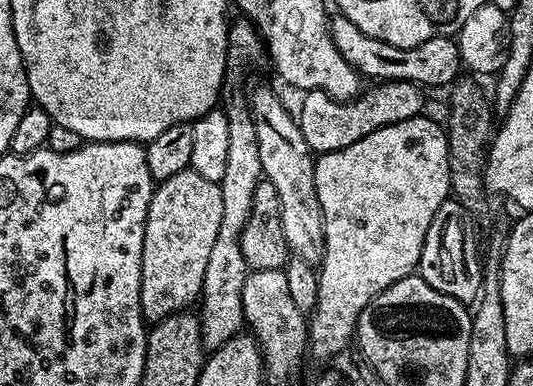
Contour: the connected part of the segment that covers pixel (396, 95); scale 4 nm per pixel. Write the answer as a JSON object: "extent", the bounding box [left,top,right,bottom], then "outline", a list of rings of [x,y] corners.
{"extent":[297,81,425,152],"outline":[[[379,81],[366,91],[367,88],[354,99],[346,101],[329,97],[324,91],[308,91],[302,96],[303,104],[300,105],[299,111],[297,110],[297,122],[312,152],[340,151],[385,125],[393,125],[397,121],[409,121],[424,114],[425,91],[418,83]]]}

